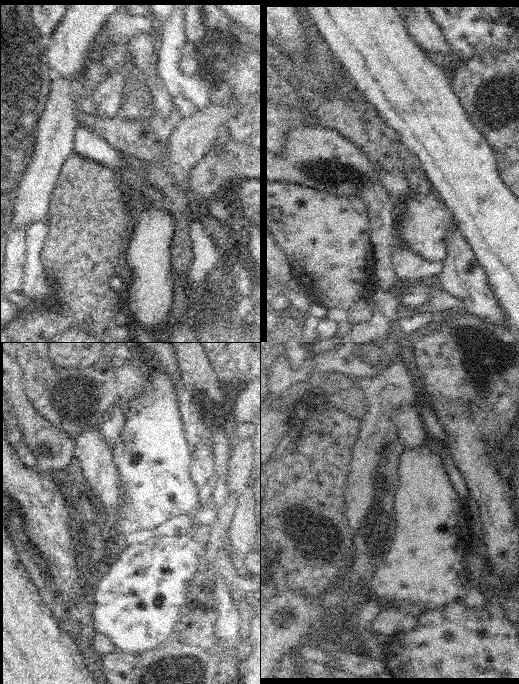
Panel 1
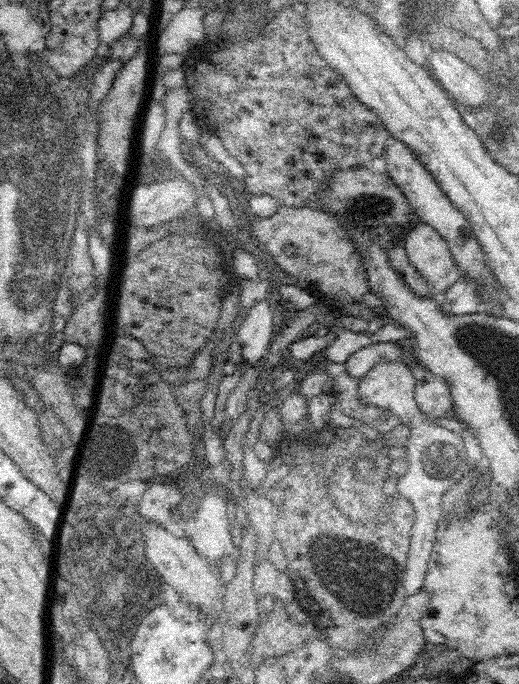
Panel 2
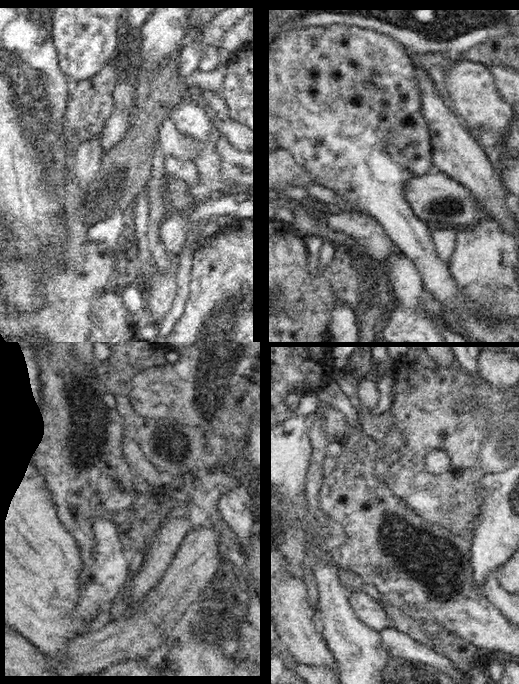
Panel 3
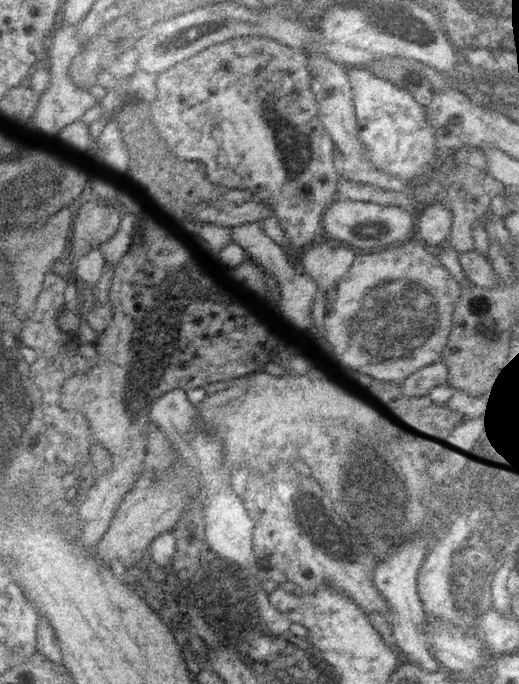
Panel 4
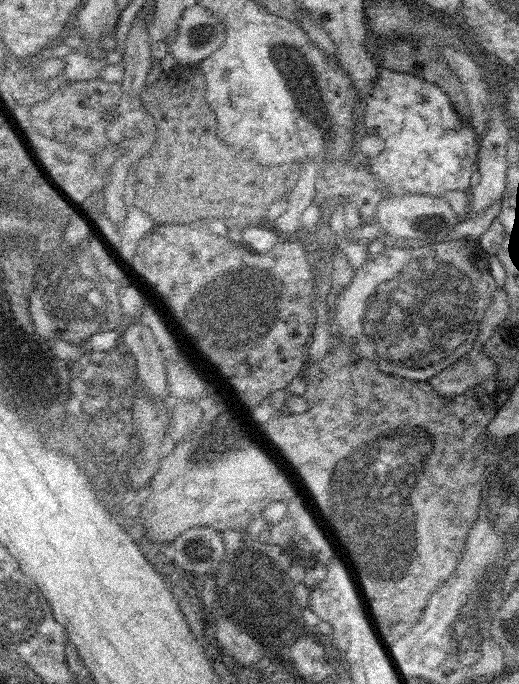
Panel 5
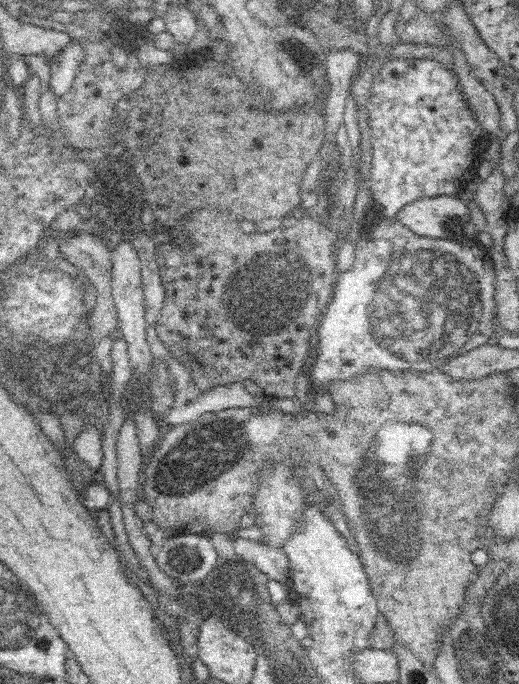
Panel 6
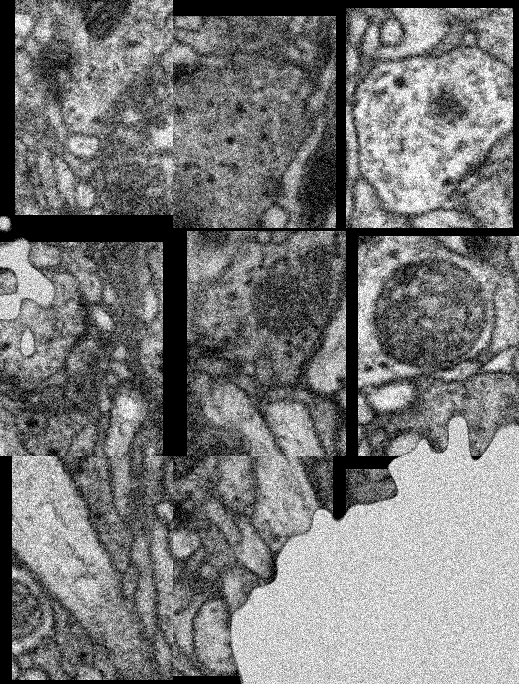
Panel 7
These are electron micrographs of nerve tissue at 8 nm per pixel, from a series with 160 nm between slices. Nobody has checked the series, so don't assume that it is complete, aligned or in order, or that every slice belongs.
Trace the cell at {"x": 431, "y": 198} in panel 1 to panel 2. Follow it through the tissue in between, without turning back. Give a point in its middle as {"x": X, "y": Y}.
{"x": 430, "y": 254}

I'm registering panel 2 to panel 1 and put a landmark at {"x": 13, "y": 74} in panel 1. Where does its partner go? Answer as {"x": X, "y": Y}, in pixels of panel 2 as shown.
{"x": 47, "y": 129}

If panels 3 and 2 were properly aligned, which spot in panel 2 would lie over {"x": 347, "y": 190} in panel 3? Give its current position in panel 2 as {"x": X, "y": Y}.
{"x": 289, "y": 188}

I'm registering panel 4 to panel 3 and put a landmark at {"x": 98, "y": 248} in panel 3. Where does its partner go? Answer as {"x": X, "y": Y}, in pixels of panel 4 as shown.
{"x": 46, "y": 222}

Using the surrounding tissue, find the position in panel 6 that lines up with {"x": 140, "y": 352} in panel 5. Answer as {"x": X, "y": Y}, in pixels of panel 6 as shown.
{"x": 122, "y": 365}

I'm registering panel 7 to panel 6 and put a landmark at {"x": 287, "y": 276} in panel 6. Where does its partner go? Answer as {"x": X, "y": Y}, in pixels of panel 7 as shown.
{"x": 301, "y": 279}

